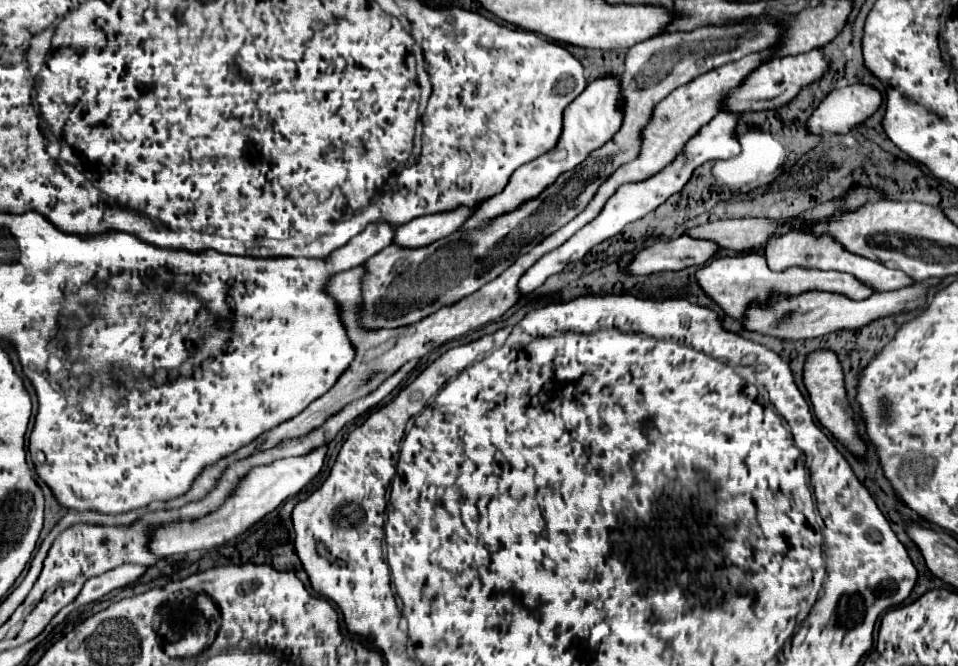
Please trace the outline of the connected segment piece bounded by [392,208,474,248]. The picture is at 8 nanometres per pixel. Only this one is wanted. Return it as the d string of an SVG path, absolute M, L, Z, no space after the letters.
M458 208L454 212L442 212L442 214L430 214L422 218L414 218L414 222L408 222L406 226L400 226L392 238L396 246L428 246L430 242L436 242L438 238L446 238L454 230L458 230L464 220L474 210Z

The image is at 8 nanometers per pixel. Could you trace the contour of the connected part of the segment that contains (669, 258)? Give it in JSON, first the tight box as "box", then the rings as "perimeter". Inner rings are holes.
{"box":[624,236,718,276],"perimeter":[[[680,236],[670,242],[654,242],[640,250],[624,272],[630,276],[650,276],[666,270],[676,272],[688,266],[702,266],[716,254],[716,250],[718,246],[714,246],[714,242],[694,240],[690,236]]]}

